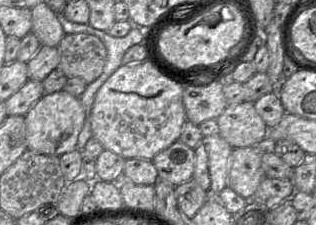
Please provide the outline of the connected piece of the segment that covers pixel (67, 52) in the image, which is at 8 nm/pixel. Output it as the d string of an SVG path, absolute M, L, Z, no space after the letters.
M88 33L65 34L58 44L60 62L58 69L68 77L78 77L87 84L103 72L107 61L104 43Z

